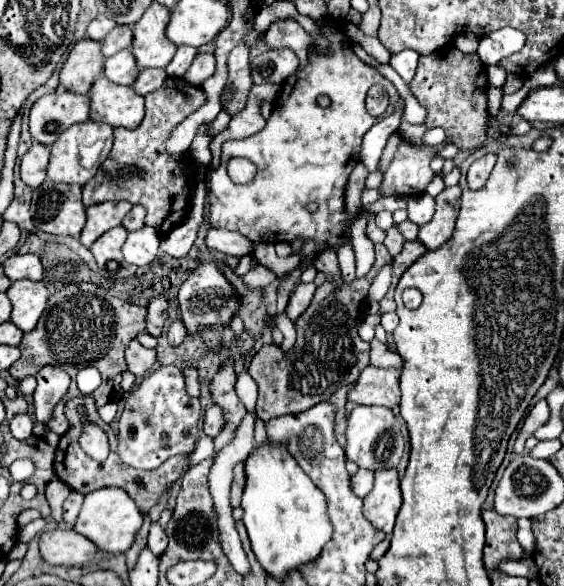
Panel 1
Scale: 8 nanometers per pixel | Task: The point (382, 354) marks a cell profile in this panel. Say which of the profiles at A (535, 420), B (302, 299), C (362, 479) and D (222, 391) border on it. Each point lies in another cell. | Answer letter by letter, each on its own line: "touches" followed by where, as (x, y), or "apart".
A: apart
B: apart
C: apart
D: apart

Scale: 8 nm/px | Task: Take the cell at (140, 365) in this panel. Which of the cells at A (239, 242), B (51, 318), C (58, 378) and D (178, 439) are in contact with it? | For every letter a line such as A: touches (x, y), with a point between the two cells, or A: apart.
A: apart
B: touches (125, 351)
C: apart
D: touches (150, 370)

